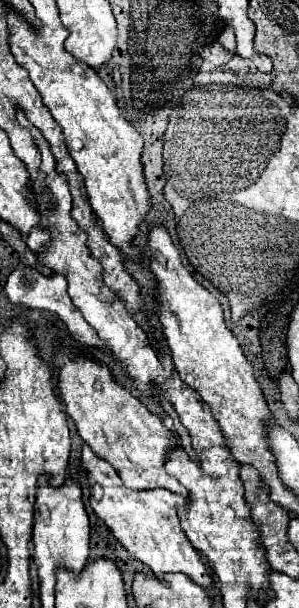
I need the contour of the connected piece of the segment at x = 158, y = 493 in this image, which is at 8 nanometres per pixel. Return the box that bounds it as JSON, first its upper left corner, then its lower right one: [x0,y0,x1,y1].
[81,444,211,588]

